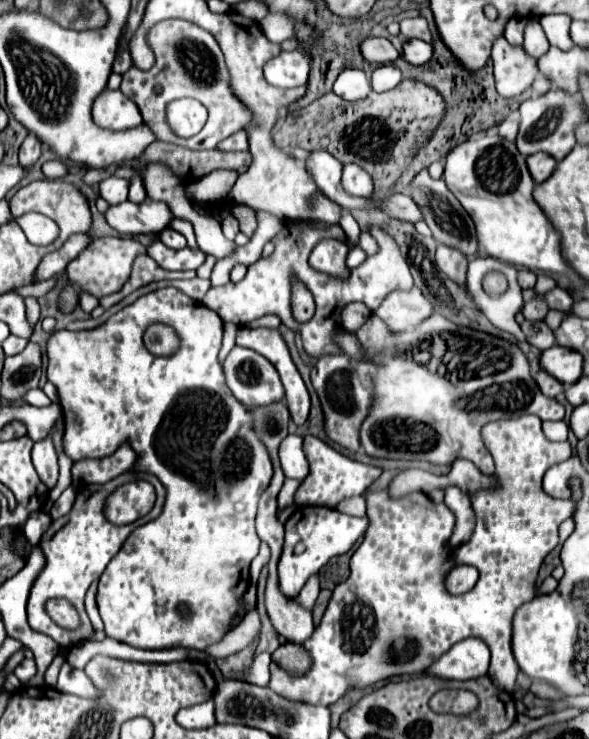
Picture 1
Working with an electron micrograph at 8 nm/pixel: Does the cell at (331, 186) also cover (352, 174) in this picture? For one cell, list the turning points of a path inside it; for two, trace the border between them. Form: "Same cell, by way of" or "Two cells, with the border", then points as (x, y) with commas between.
Two cells, with the border (344, 165), (341, 178), (341, 184), (343, 185), (344, 191), (347, 191), (349, 194), (352, 194), (353, 196), (373, 198)

